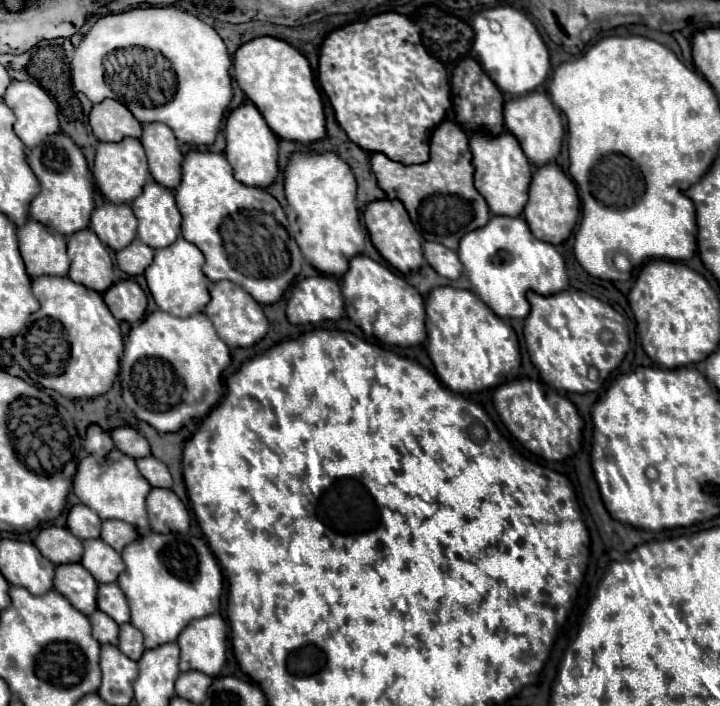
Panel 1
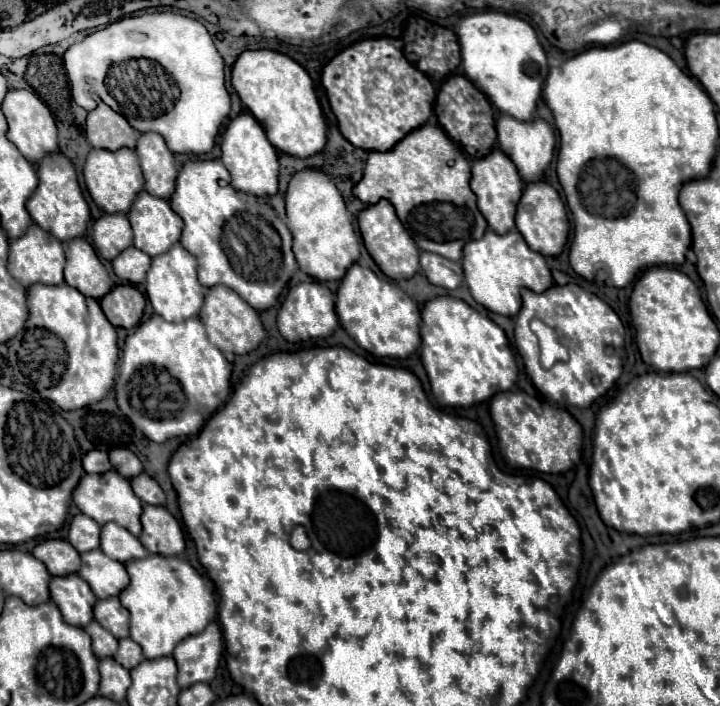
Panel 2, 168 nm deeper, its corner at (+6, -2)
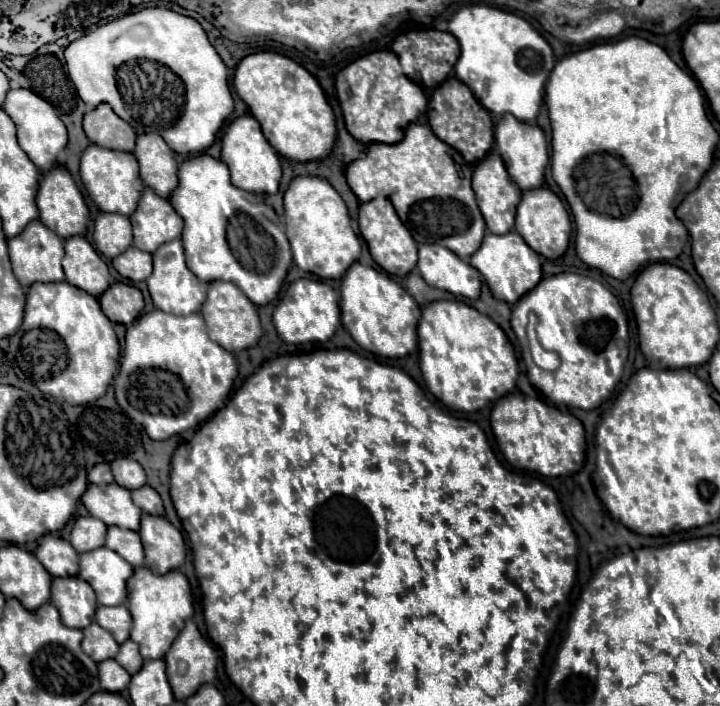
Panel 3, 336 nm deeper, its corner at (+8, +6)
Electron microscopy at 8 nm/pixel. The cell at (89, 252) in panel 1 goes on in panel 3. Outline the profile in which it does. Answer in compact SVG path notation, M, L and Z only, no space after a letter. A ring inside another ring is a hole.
M79 235L65 239L63 271L67 283L91 293L93 297L99 297L111 281L105 261L97 255L91 243Z

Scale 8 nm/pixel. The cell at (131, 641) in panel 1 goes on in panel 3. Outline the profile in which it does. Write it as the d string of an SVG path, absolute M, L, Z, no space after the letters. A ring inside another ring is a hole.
M127 639L121 647L119 647L119 653L115 657L115 661L119 661L119 665L123 665L131 675L135 675L139 669L141 669L141 663L143 663L143 657L139 653L139 645L131 639Z

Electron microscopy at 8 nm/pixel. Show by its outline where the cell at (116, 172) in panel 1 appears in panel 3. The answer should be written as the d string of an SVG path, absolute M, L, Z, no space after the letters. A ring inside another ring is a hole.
M89 145L81 155L81 181L97 203L97 207L105 213L121 213L131 215L143 191L143 181L139 177L139 163L133 153L113 151L99 145Z

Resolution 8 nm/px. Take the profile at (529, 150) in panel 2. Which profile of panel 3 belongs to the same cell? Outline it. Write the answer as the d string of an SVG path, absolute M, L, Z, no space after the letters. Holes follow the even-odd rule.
M507 113L495 125L495 143L497 143L499 155L503 157L503 163L507 165L507 173L511 175L515 185L519 185L521 191L543 185L543 173L549 163L549 153L547 153L545 133L539 125L529 125Z

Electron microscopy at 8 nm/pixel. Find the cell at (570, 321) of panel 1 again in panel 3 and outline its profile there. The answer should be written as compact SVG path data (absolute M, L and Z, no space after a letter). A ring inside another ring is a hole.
M559 273L559 275L551 275L551 277L543 277L541 283L531 289L529 293L525 293L511 311L511 327L517 335L517 341L521 345L521 353L523 353L523 361L527 365L527 375L529 381L553 403L553 405L569 405L569 407L579 407L579 409L597 409L615 389L617 381L621 379L623 373L623 365L627 361L627 319L621 311L619 301L615 299L615 295L605 289L599 281L587 277L587 275L579 275L579 273ZM529 311L539 315L539 325L537 325L537 335L539 341L545 349L555 351L561 357L561 367L557 371L543 371L539 369L529 355L529 347L527 347L527 335L525 335L525 321Z

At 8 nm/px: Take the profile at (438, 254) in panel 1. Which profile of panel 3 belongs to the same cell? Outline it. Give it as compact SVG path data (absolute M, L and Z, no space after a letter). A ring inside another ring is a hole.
M425 243L419 247L417 267L423 279L439 289L445 289L453 295L463 295L469 299L477 299L481 289L481 279L477 269L473 269L467 261L459 259L447 247Z

